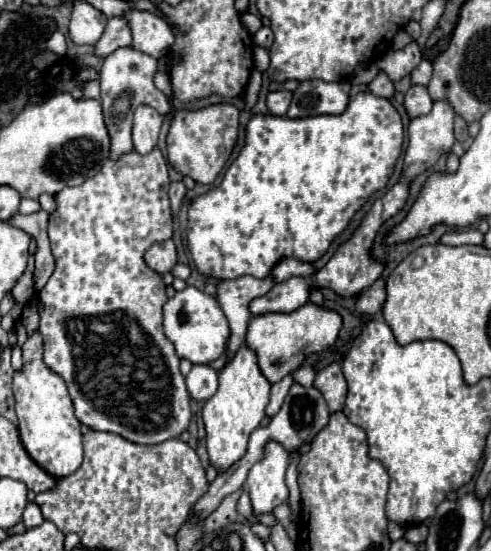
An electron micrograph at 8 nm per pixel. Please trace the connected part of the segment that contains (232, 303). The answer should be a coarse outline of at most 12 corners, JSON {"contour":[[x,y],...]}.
{"contour":[[272,275],[218,285],[218,303],[232,331],[228,361],[244,341],[248,303],[274,287]]}

